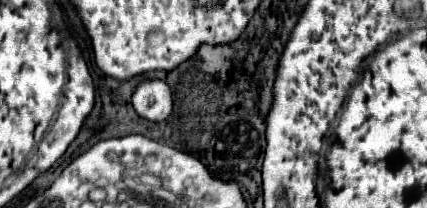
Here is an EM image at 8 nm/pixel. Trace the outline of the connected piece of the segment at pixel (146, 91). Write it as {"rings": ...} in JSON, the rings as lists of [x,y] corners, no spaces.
{"rings":[[[144,80],[132,96],[134,110],[150,122],[166,122],[172,114],[172,92],[164,80]]]}

